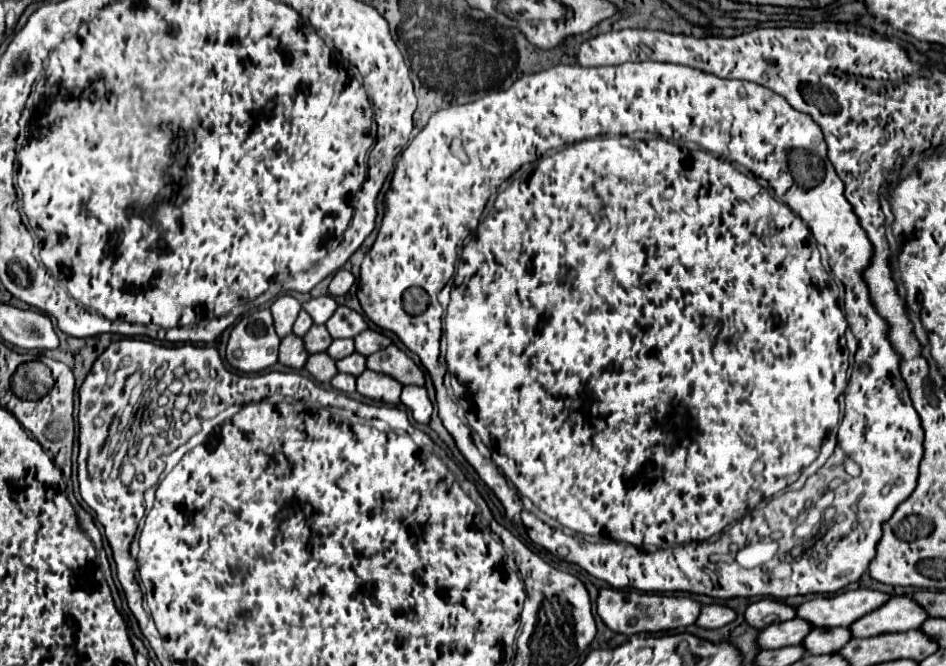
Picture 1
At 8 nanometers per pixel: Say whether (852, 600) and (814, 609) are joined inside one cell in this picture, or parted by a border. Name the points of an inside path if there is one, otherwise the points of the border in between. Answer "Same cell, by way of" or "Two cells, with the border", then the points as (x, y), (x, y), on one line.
Same cell, by way of (830, 612)

